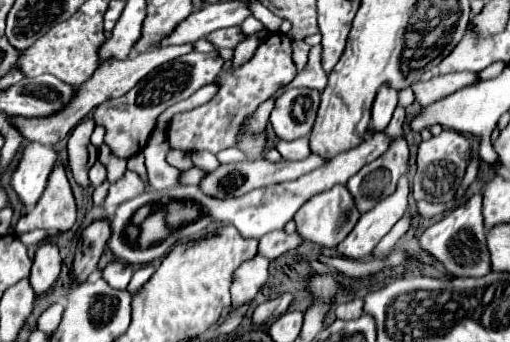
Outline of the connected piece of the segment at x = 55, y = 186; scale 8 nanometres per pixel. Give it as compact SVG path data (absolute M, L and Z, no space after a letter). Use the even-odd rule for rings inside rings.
M61 163L55 165L51 171L47 189L43 191L43 197L37 201L37 205L17 221L17 231L33 231L33 229L45 229L45 231L67 231L75 223L75 199L71 193L71 185L67 181L65 169Z

